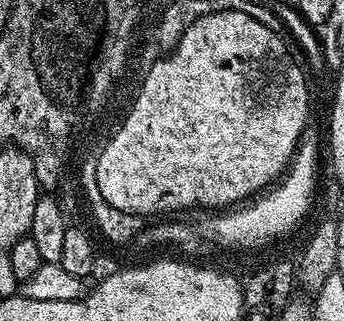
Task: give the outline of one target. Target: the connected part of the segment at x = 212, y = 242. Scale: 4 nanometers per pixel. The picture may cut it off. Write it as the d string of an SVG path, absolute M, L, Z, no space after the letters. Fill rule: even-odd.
M315 124L301 132L295 152L280 180L254 197L249 203L220 212L203 214L201 218L165 218L157 224L148 223L136 235L133 246L143 252L153 248L171 248L185 258L199 258L203 250L243 250L263 246L289 233L307 214L315 196L317 168L321 150L321 134Z

